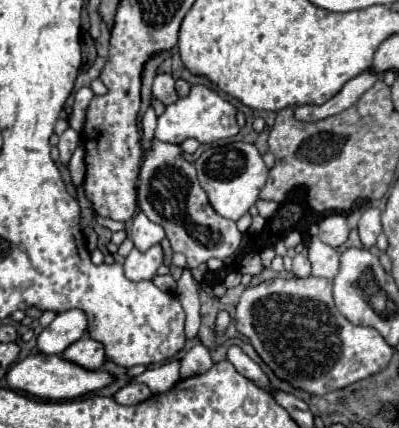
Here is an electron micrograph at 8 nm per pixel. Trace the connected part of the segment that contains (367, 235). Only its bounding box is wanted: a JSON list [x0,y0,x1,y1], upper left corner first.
[359,208,381,248]

